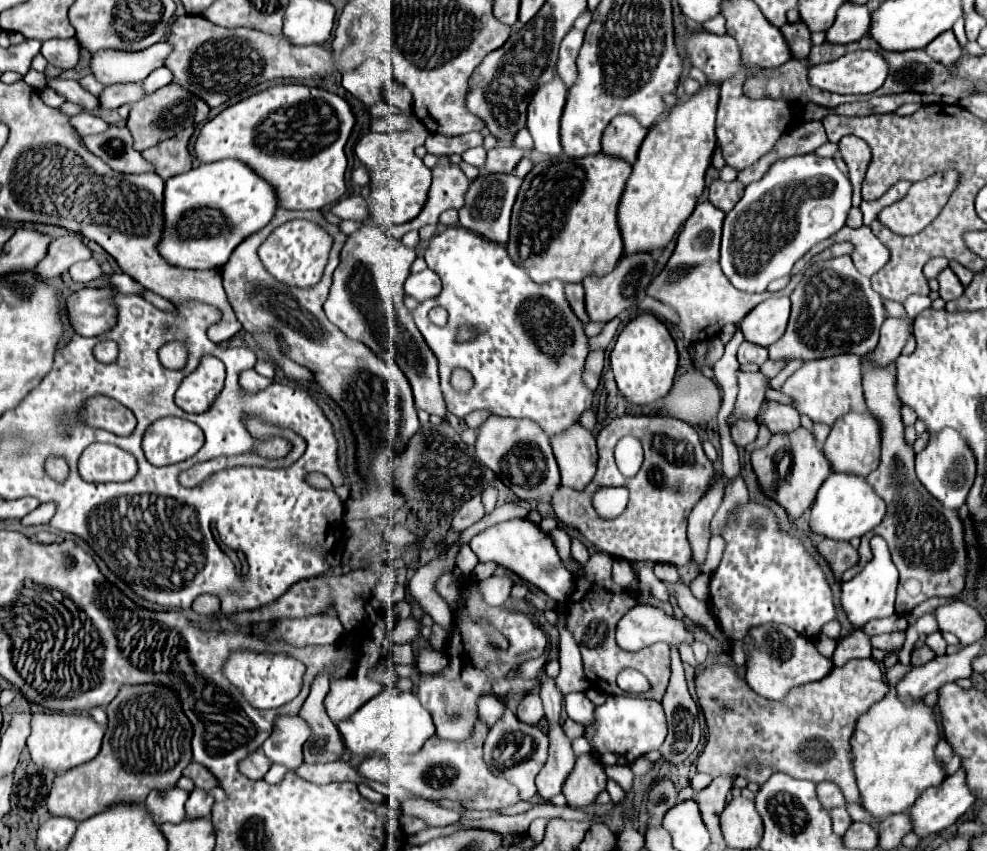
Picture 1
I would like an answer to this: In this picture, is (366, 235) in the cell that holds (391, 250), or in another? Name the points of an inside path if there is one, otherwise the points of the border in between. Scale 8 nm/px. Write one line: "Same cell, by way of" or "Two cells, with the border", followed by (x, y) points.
Same cell, by way of (385, 253)

